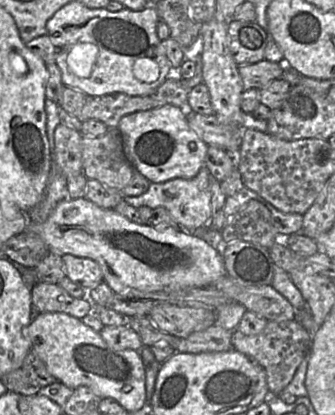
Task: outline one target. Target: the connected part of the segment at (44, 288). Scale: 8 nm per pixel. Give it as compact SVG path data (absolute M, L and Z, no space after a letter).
M36 283L31 289L34 308L40 313L63 312L82 319L93 312L93 303L87 298L75 298L59 284Z

